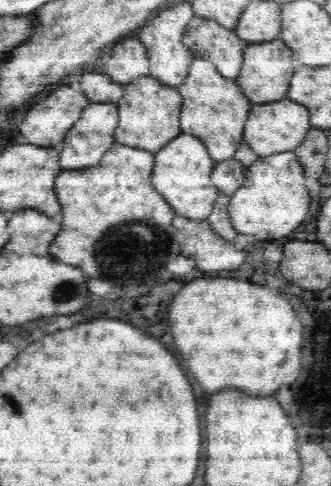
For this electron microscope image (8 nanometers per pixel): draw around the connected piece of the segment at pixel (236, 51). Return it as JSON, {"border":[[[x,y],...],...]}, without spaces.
{"border":[[[193,17],[185,27],[182,42],[193,58],[209,58],[217,71],[236,81],[243,63],[243,51],[251,44],[214,19]]]}

